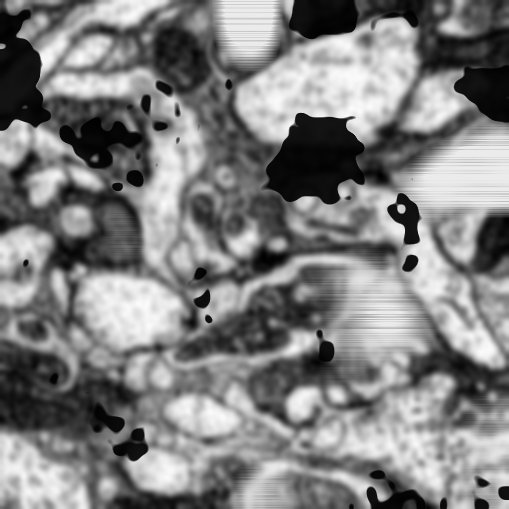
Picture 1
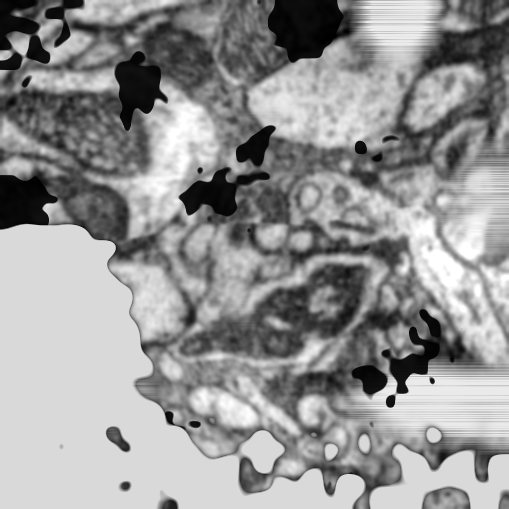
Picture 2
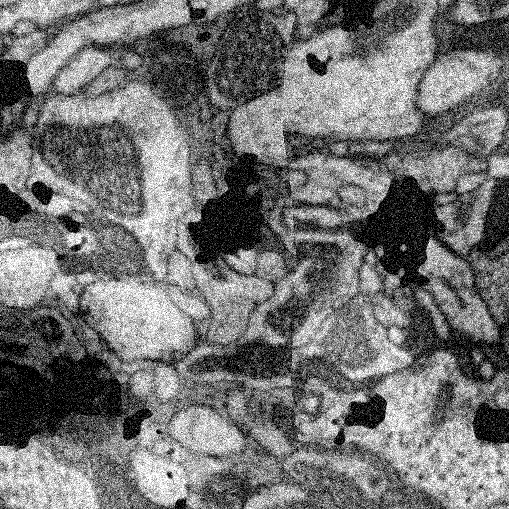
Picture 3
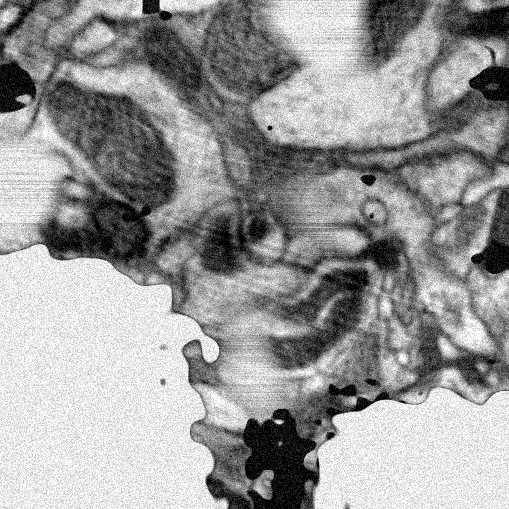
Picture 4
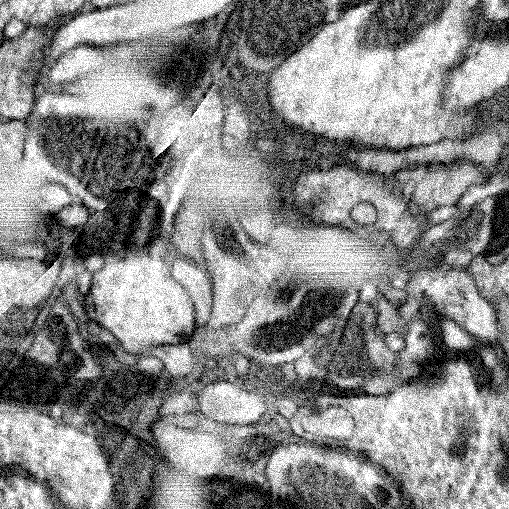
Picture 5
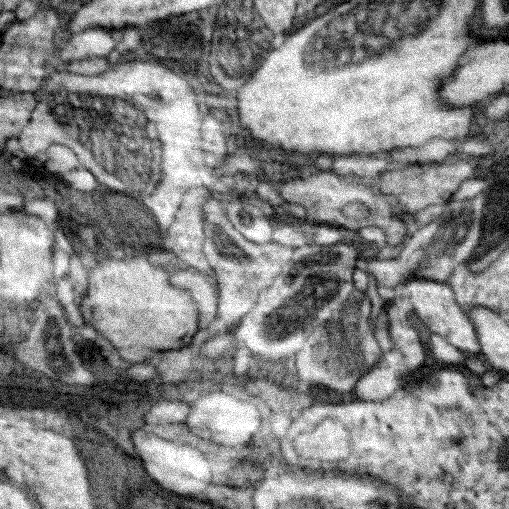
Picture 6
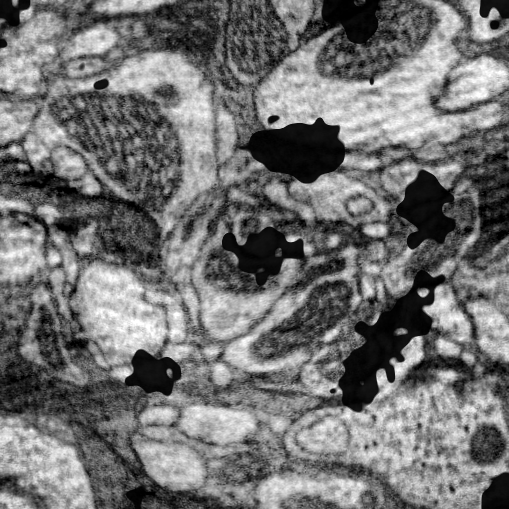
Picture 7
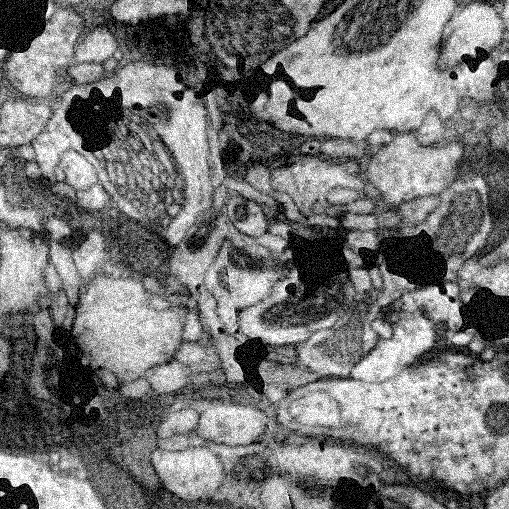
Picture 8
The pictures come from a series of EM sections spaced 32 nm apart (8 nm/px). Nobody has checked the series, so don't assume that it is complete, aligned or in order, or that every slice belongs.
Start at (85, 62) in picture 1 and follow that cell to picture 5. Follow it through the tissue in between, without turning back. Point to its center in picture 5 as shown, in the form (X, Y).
(86, 59)

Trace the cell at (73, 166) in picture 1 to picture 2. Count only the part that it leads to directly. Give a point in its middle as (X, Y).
(51, 171)

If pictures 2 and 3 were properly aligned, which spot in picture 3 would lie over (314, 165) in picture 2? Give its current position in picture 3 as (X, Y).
(300, 151)

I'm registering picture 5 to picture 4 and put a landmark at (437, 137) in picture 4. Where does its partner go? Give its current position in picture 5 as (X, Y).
(440, 145)

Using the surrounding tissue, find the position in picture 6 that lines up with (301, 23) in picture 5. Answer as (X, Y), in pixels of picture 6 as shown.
(253, 48)

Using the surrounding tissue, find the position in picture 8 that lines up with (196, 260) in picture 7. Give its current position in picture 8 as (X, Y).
(206, 269)

